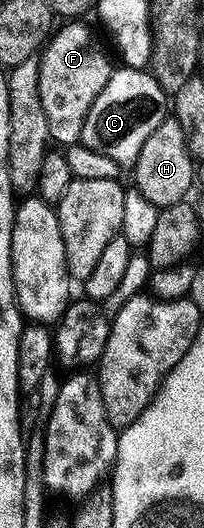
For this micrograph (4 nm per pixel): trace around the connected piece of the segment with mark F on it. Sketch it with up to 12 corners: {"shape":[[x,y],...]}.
{"shape":[[83,22],[39,54],[50,139],[80,143],[115,69]]}

